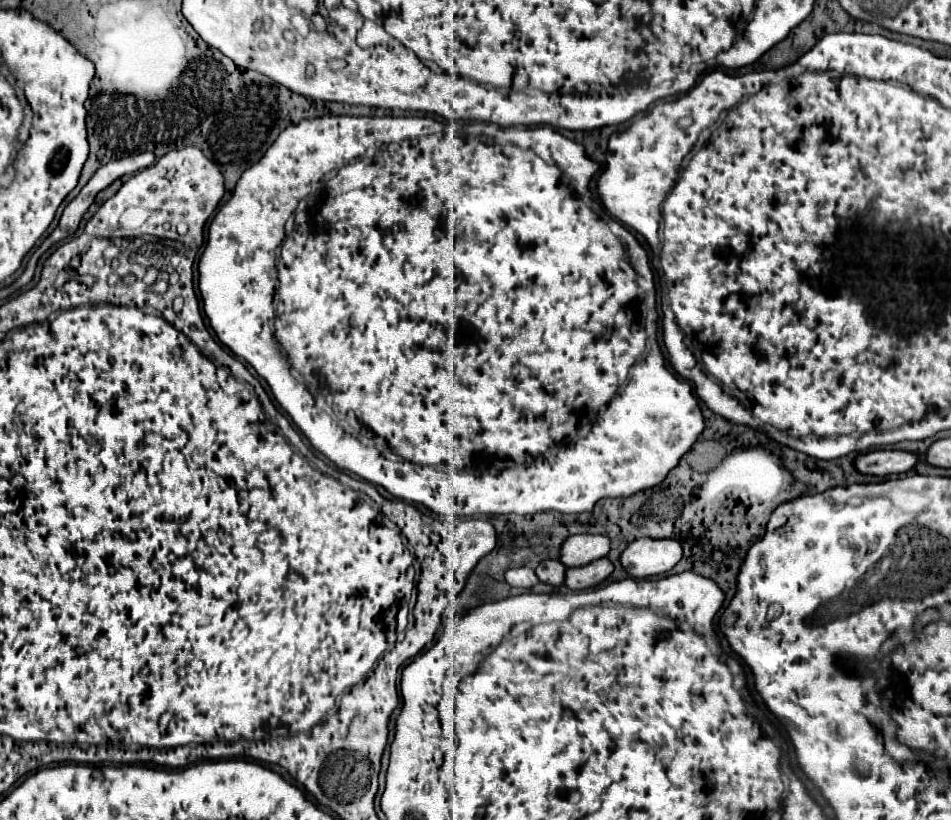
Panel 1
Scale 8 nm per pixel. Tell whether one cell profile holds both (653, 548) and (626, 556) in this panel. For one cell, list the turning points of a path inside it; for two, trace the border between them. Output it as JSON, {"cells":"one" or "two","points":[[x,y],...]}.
{"cells":"one","points":[[641,559]]}

